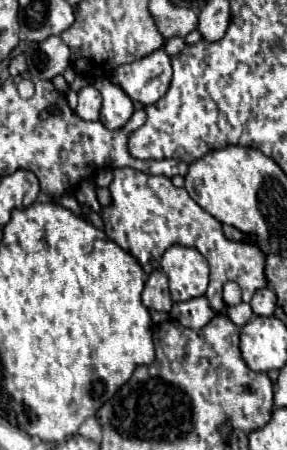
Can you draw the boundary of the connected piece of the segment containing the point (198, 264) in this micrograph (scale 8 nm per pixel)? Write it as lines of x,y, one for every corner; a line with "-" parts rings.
171,246
161,258
161,268
169,278
173,302
205,294
209,284
209,264
197,248

